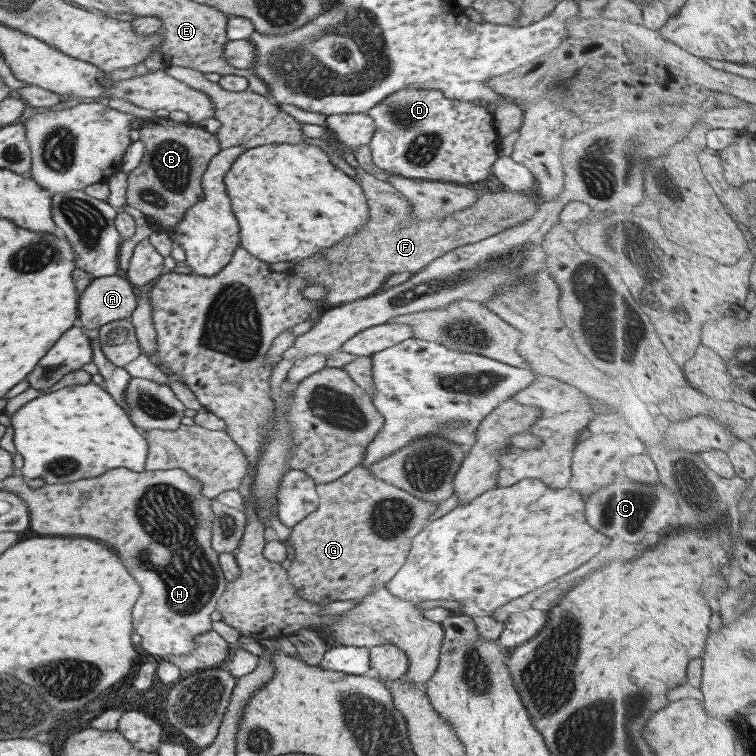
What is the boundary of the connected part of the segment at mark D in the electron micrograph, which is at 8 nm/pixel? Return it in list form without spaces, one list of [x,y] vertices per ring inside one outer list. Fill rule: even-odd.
[[[408,88],[408,90],[400,90],[394,92],[394,94],[390,94],[390,96],[384,98],[380,104],[376,104],[375,107],[370,108],[367,114],[373,119],[374,127],[376,127],[373,137],[369,142],[370,151],[372,151],[372,159],[374,159],[374,163],[376,163],[378,167],[384,169],[384,171],[393,176],[406,177],[413,180],[438,180],[468,185],[486,179],[488,174],[491,173],[491,168],[494,166],[496,159],[499,157],[498,141],[500,139],[498,139],[497,129],[493,124],[491,106],[486,103],[477,102],[476,100],[474,100],[474,102],[466,102],[466,100],[450,100],[450,98],[446,98],[440,90],[412,90],[412,88]]]

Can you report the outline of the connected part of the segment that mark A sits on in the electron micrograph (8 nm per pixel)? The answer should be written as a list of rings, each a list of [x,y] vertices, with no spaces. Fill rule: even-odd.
[[[122,273],[94,278],[78,298],[81,328],[87,333],[131,317],[137,306],[136,287]]]

